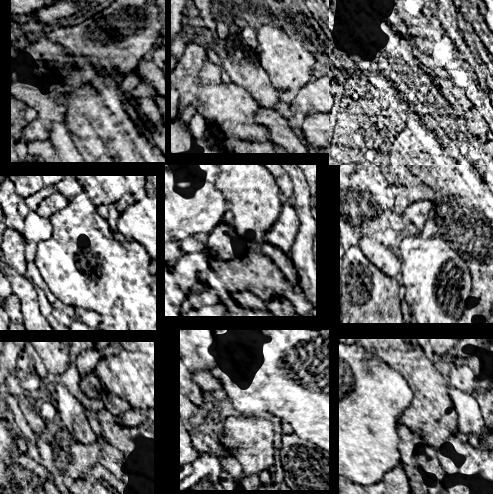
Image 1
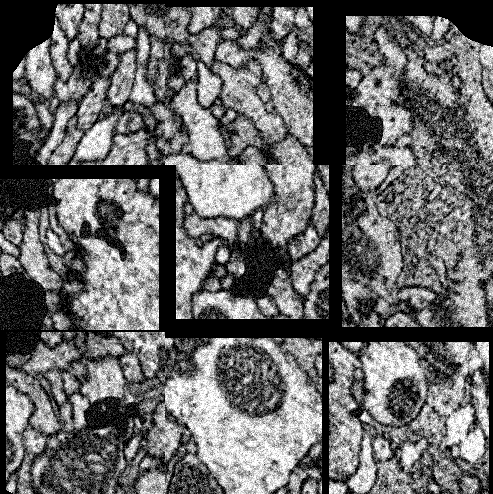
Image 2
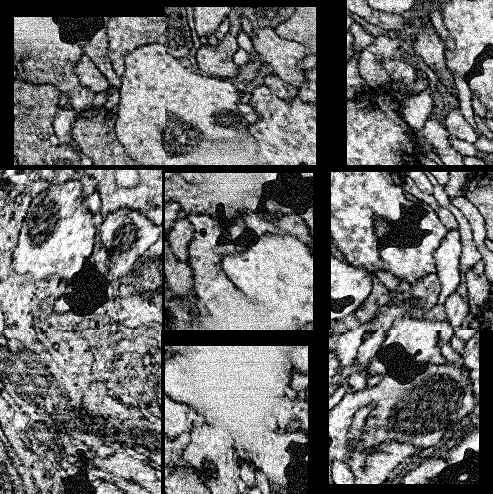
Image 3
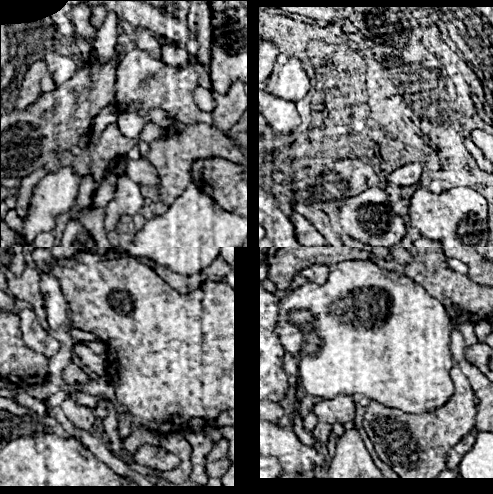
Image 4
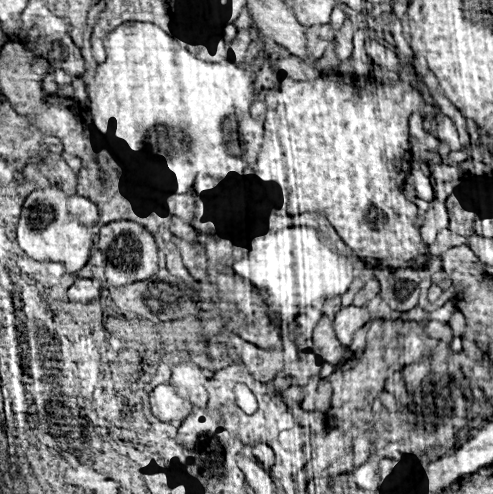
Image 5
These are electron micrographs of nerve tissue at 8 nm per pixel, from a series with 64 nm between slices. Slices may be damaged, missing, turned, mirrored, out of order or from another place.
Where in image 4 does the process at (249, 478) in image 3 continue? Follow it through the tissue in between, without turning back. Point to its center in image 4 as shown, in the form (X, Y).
(171, 55)

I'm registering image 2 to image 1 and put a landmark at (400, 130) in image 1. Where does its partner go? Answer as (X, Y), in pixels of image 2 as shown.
(449, 213)

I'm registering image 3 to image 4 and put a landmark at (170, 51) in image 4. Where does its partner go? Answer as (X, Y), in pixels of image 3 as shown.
(251, 482)

